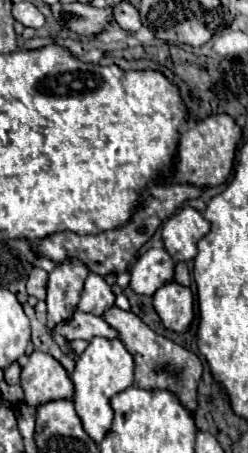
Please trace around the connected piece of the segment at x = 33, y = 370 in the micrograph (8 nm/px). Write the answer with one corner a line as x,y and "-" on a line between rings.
34,350
22,368
20,384
24,388
24,402
32,408
52,400
72,400
74,384
66,368
46,352

